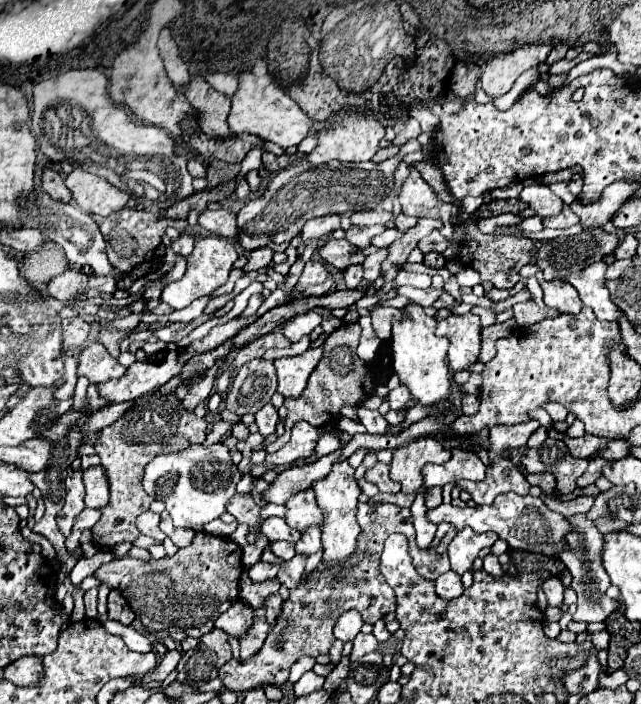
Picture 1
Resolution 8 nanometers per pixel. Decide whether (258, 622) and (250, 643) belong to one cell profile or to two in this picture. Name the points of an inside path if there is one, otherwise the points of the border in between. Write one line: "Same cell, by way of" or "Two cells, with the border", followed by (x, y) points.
Same cell, by way of (253, 632)

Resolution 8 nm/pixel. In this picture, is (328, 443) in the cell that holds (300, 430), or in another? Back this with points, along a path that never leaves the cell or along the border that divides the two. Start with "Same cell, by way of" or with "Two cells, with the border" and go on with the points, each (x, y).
Two cells, with the border (294, 466), (295, 461), (298, 461), (302, 458), (309, 458), (314, 455), (318, 439)

